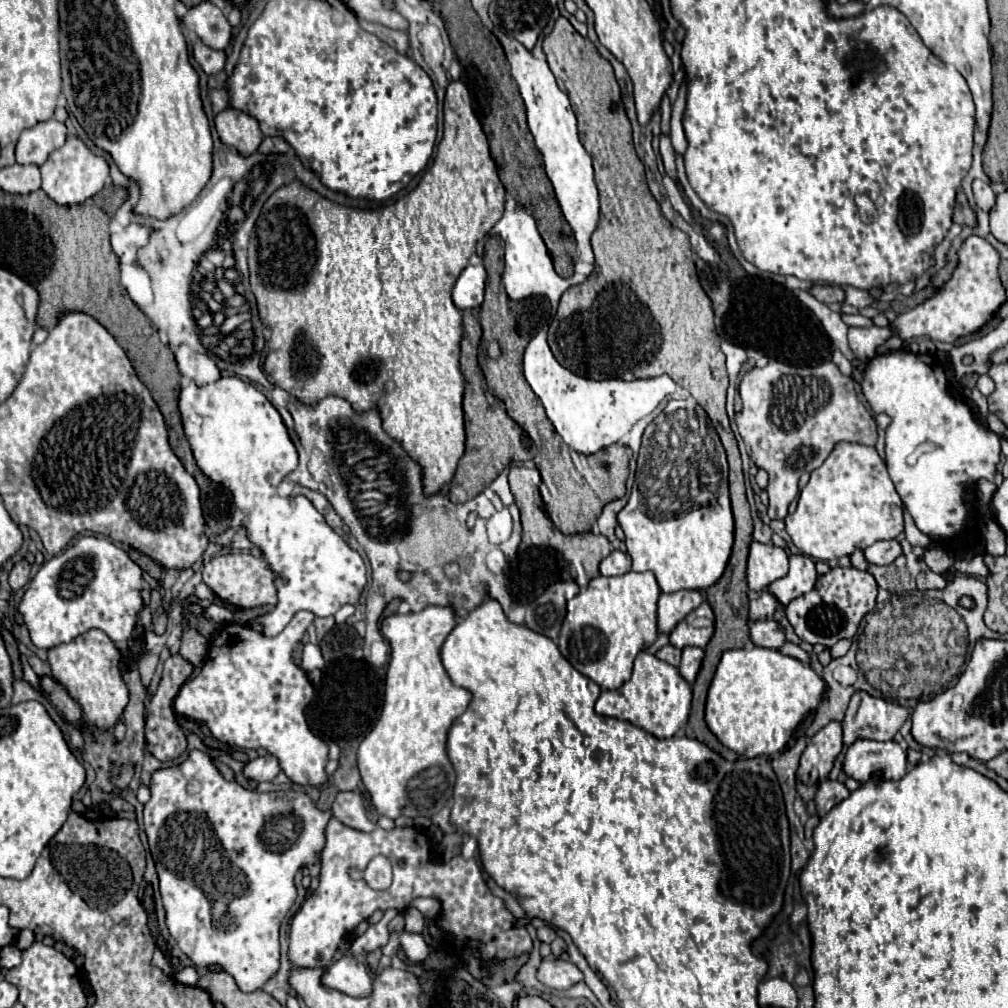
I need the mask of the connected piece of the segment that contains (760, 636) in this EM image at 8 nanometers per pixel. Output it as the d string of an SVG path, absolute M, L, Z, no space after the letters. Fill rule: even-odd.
M762 620L756 622L750 628L750 638L756 646L764 646L764 648L774 648L780 650L782 644L786 642L786 634L782 630L782 626L776 620Z

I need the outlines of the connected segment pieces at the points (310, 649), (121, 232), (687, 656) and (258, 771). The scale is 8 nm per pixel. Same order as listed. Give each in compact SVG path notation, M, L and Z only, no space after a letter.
M306 644L304 646L304 652L302 652L302 662L300 662L300 668L310 674L312 670L325 668L326 662L322 656L320 648L314 646L314 644Z
M128 224L124 228L114 230L112 234L112 248L118 254L122 264L132 264L136 260L136 252L148 244L150 234L154 232L154 228L144 226L144 224Z
M684 648L682 650L682 662L678 666L682 678L692 684L698 670L700 670L700 664L702 664L702 658L704 658L704 650L702 648Z
M264 756L264 758L256 758L256 760L250 760L246 766L244 766L244 774L250 778L250 780L256 780L256 782L270 782L274 780L278 774L282 772L278 760L274 756Z

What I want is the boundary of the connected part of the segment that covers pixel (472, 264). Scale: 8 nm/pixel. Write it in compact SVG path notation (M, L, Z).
M473 254L469 259L469 264L458 276L454 290L452 290L452 300L460 310L466 308L480 308L482 296L484 296L484 282L486 282L486 270L482 258Z

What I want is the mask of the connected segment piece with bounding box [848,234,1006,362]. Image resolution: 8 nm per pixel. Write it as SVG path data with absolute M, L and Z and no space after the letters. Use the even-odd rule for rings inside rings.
M978 234L968 236L958 248L958 266L952 278L942 288L938 288L934 296L926 298L916 308L900 314L884 328L880 326L850 328L848 330L850 350L854 352L856 358L860 358L862 362L868 362L872 354L876 352L876 348L896 334L904 342L910 338L918 338L918 336L928 336L940 342L956 342L962 336L978 332L986 322L992 320L996 310L1006 302L1006 288L1002 286L998 266L1000 266L1000 256L996 248Z

